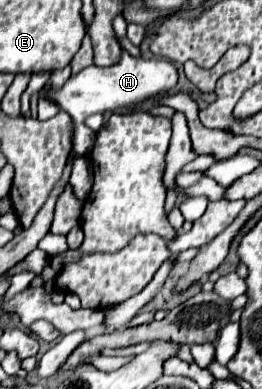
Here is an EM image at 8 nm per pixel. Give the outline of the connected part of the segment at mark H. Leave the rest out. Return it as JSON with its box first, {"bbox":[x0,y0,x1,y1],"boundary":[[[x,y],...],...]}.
{"bbox":[49,50,179,156],"boundary":[[[121,50],[121,58],[117,64],[101,68],[91,64],[89,68],[81,70],[79,74],[71,76],[67,84],[57,90],[49,88],[49,96],[73,118],[73,150],[78,156],[85,156],[92,150],[95,142],[95,132],[86,126],[85,121],[91,114],[105,114],[119,108],[129,108],[143,104],[147,100],[153,100],[161,92],[167,92],[177,86],[179,74],[173,62],[169,60],[145,60],[145,58],[133,58],[127,50]]]}

